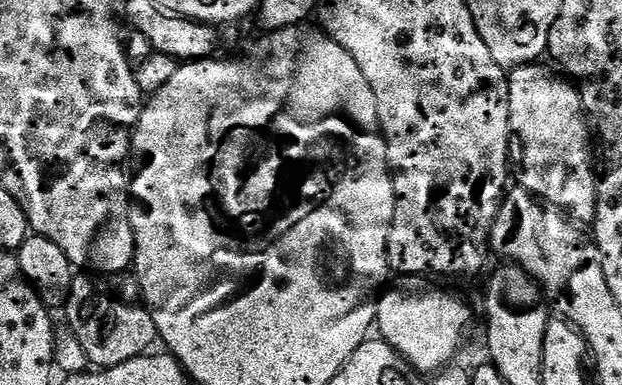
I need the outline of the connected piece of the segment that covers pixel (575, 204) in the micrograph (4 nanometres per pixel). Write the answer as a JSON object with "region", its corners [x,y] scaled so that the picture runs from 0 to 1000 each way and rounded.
{"region":[[[876,166],[831,171],[817,184],[818,387],[823,408],[838,418],[834,483],[920,574],[947,582],[960,564],[963,481],[963,452],[953,444],[950,319],[934,268],[932,231],[870,169]]]}

